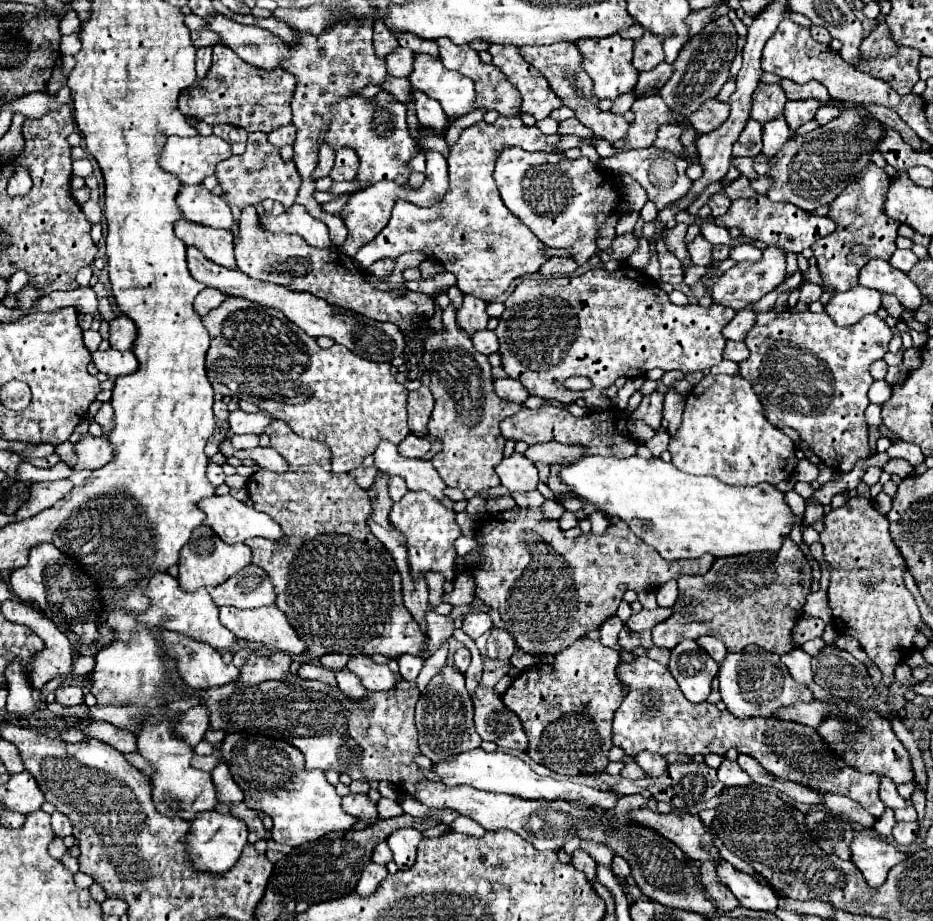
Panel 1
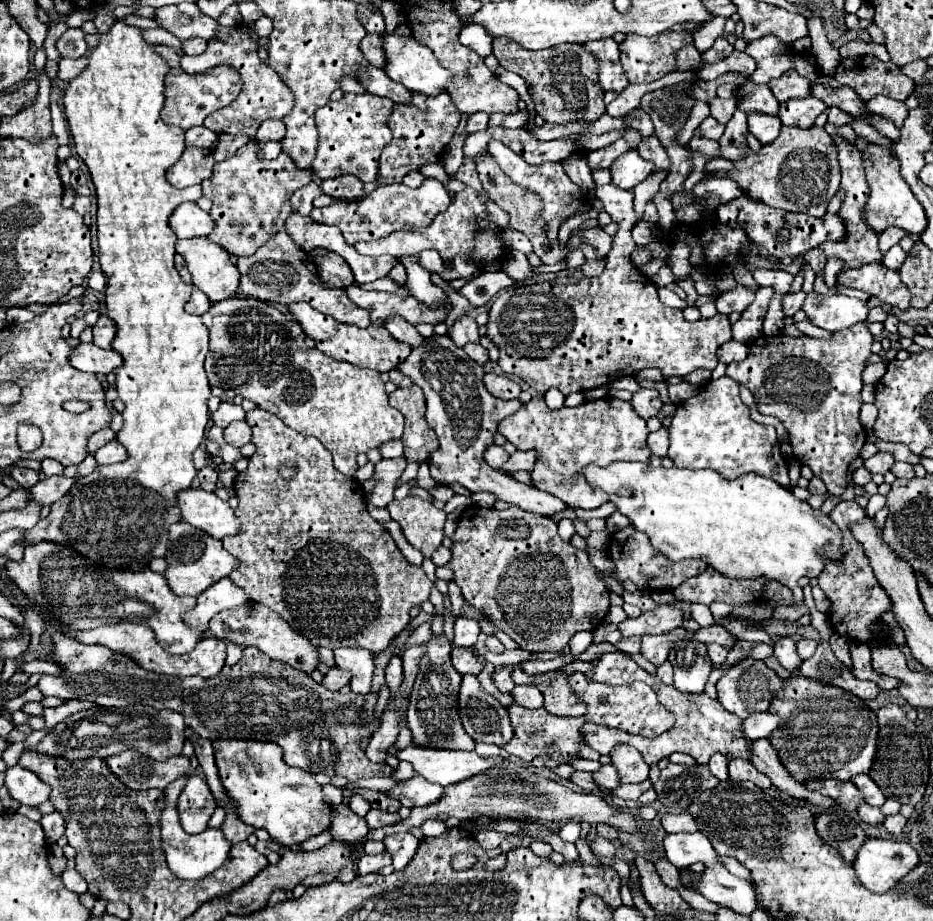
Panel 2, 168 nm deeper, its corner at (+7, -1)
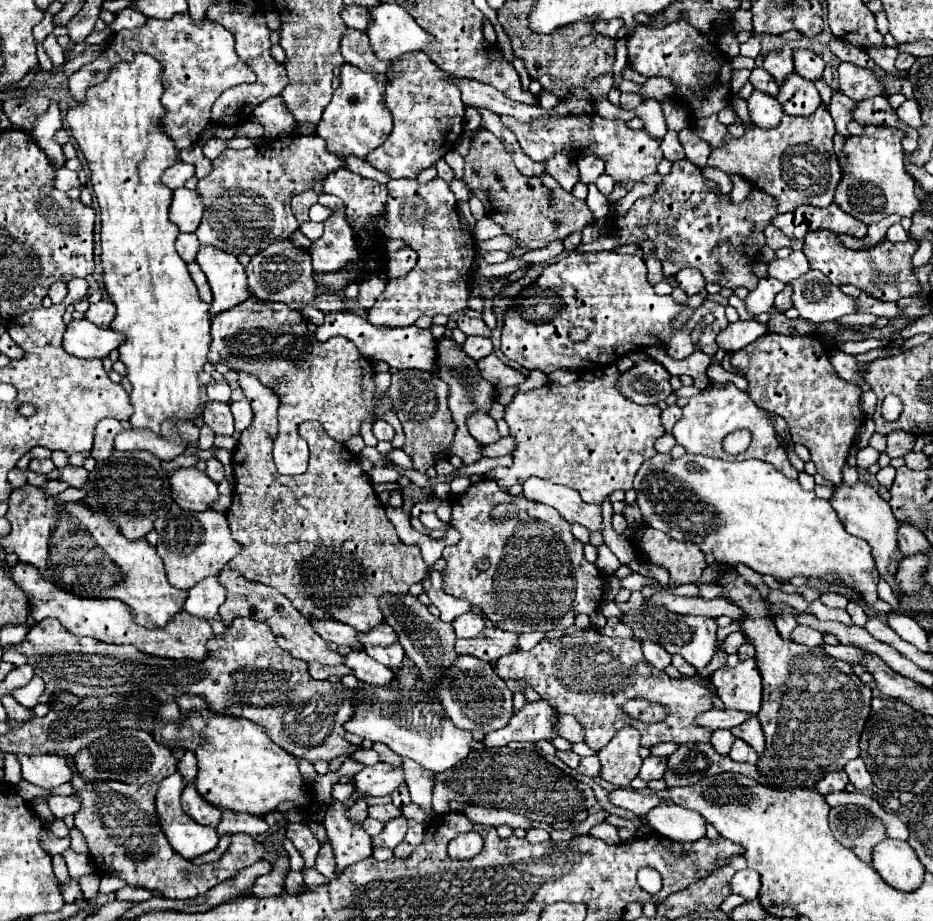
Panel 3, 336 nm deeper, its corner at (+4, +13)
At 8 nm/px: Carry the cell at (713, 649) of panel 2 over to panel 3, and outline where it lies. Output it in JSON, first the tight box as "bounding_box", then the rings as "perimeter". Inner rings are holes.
{"bounding_box":[724,631,744,655],"perimeter":[[[740,631],[730,633],[730,635],[726,637],[726,641],[724,641],[724,651],[726,651],[728,655],[732,655],[732,653],[736,653],[736,651],[740,649],[742,643],[744,643],[744,635],[742,635]]]}

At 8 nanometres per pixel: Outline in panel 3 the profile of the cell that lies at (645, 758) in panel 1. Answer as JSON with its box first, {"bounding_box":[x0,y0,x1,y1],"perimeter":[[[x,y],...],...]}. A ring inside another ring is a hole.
{"bounding_box":[598,727,642,787],"perimeter":[[[624,727],[620,733],[598,751],[600,759],[600,777],[614,783],[616,787],[628,787],[630,781],[638,775],[642,759],[638,755],[640,733],[634,727]]]}

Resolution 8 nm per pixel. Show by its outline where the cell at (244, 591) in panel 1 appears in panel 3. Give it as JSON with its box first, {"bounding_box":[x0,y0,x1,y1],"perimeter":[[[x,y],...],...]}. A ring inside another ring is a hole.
{"bounding_box":[184,577,226,621],"perimeter":[[[206,577],[188,591],[184,611],[212,621],[218,615],[218,607],[224,603],[224,597],[226,589],[218,583],[218,577]]]}

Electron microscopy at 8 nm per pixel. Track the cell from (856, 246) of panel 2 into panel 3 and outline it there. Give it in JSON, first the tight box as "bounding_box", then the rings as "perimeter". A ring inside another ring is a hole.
{"bounding_box":[828,91,856,137],"perimeter":[[[834,91],[832,93],[832,99],[830,99],[830,105],[828,105],[828,111],[836,123],[836,131],[842,133],[844,137],[848,137],[848,129],[846,125],[852,121],[852,109],[856,107],[856,101],[848,99],[844,93],[840,91]]]}

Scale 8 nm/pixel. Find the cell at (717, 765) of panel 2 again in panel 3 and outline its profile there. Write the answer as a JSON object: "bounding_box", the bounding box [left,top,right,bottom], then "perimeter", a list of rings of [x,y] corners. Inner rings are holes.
{"bounding_box":[710,731,734,755],"perimeter":[[[712,731],[712,737],[710,737],[710,743],[714,745],[714,749],[720,753],[720,755],[728,755],[732,743],[734,743],[734,735],[730,731]]]}

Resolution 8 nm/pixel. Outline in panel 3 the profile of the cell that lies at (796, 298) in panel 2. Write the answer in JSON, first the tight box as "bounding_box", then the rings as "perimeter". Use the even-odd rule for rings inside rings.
{"bounding_box":[774,285,792,313],"perimeter":[[[786,285],[786,289],[784,291],[780,291],[778,293],[778,297],[774,299],[774,307],[780,311],[780,313],[784,313],[786,309],[790,309],[792,307],[792,287],[790,285]]]}

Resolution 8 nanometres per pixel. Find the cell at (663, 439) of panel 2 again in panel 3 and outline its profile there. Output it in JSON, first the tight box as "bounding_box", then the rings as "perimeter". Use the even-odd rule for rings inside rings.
{"bounding_box":[662,405,682,433],"perimeter":[[[670,405],[662,411],[662,425],[664,429],[670,433],[672,431],[672,425],[682,417],[682,409],[678,405]]]}

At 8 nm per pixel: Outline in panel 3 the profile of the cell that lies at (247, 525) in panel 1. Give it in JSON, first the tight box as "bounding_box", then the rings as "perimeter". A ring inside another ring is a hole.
{"bounding_box":[168,467,218,511],"perimeter":[[[180,467],[168,473],[172,499],[180,509],[206,511],[218,499],[218,487],[212,479],[196,467]]]}

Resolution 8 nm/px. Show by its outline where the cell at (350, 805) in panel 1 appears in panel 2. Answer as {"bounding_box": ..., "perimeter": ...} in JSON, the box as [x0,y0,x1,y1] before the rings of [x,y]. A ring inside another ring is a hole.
{"bounding_box":[331,803,369,843],"perimeter":[[[341,803],[341,805],[335,805],[333,807],[333,823],[331,823],[331,829],[333,837],[337,841],[343,841],[343,843],[357,843],[359,839],[365,837],[365,833],[369,831],[367,827],[367,821],[359,815],[355,815],[347,803]]]}

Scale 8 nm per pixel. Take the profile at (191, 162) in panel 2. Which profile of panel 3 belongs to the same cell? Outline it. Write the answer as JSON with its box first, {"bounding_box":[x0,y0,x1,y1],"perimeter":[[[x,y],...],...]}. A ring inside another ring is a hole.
{"bounding_box":[162,161,194,191],"perimeter":[[[182,161],[182,163],[176,163],[176,165],[172,165],[170,169],[164,171],[162,183],[164,183],[170,191],[174,191],[174,189],[182,187],[192,175],[194,175],[194,165]]]}

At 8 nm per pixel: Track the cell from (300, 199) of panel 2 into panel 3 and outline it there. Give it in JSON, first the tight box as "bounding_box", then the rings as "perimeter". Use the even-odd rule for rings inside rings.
{"bounding_box":[292,189,318,225],"perimeter":[[[310,189],[310,193],[300,193],[292,199],[292,211],[294,211],[294,217],[298,219],[298,225],[308,221],[308,209],[314,203],[318,203],[318,193],[314,193],[314,189]]]}

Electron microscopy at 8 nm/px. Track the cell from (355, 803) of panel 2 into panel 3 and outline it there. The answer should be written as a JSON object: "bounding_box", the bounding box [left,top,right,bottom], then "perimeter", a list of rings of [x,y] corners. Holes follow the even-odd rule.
{"bounding_box":[348,801,368,825],"perimeter":[[[358,801],[350,811],[348,811],[348,819],[356,825],[360,825],[364,819],[368,817],[368,803],[366,801]]]}

